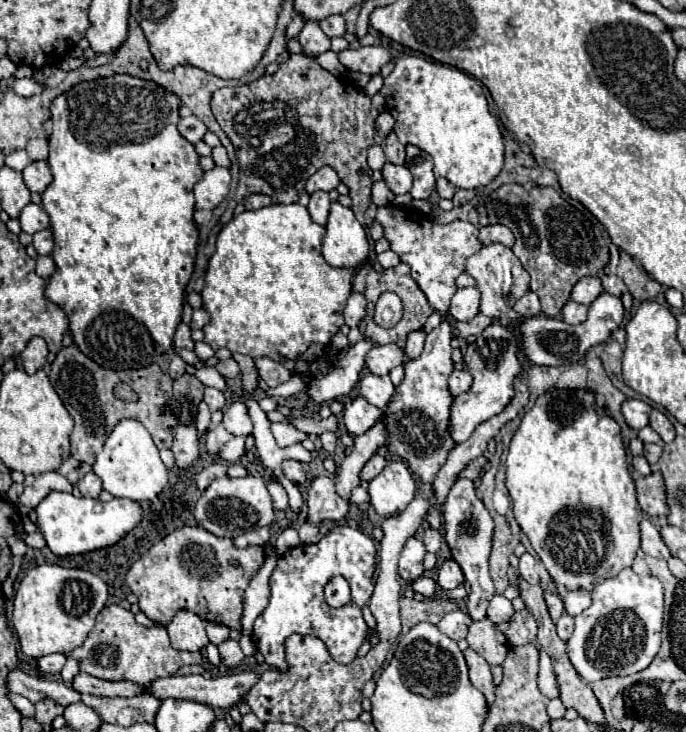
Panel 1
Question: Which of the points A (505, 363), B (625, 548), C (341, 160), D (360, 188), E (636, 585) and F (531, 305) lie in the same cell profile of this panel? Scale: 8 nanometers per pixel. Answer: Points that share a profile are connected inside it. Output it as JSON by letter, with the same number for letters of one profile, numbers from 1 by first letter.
{"A":1,"B":2,"C":3,"D":3,"E":4,"F":5}

